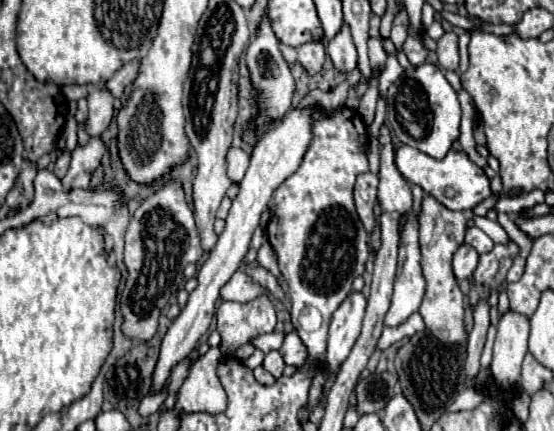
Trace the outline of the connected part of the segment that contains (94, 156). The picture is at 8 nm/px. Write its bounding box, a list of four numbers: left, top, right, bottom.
[61,137,105,191]

